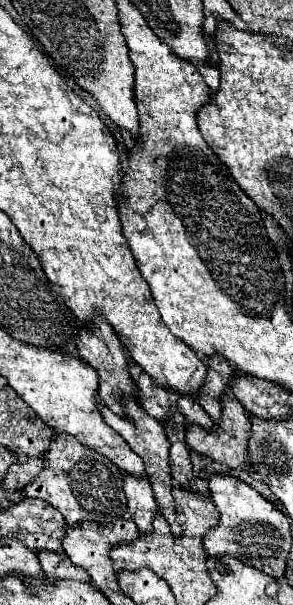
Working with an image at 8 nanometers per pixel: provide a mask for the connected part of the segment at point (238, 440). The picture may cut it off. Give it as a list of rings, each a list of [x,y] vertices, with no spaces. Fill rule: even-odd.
[[[228,394],[228,398],[224,398],[224,418],[220,424],[216,424],[216,434],[208,434],[208,430],[200,430],[200,426],[186,426],[186,444],[200,452],[210,456],[212,460],[228,466],[228,468],[248,468],[248,412],[240,406],[240,402],[236,402],[234,394]]]

